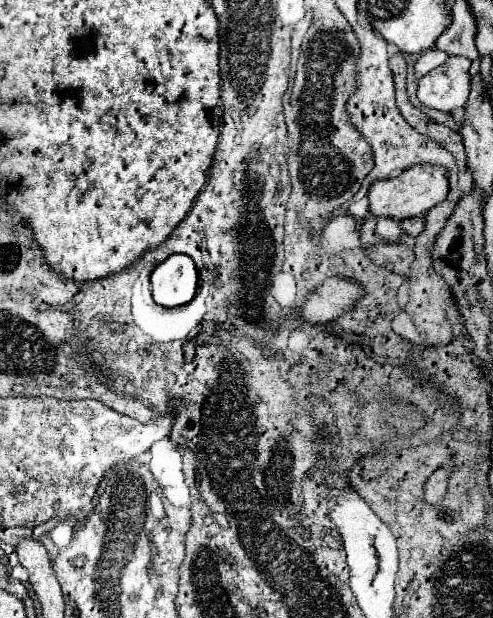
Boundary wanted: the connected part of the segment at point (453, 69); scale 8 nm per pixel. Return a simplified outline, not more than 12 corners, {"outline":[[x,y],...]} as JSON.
{"outline":[[450,56],[418,80],[420,104],[466,108],[470,62]]}

